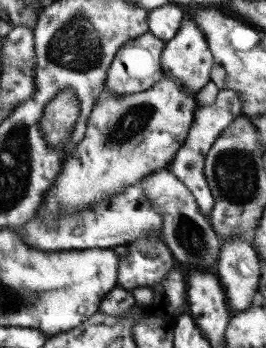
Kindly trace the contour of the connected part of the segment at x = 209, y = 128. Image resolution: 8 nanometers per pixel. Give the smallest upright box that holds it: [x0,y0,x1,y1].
[162,89,241,217]

